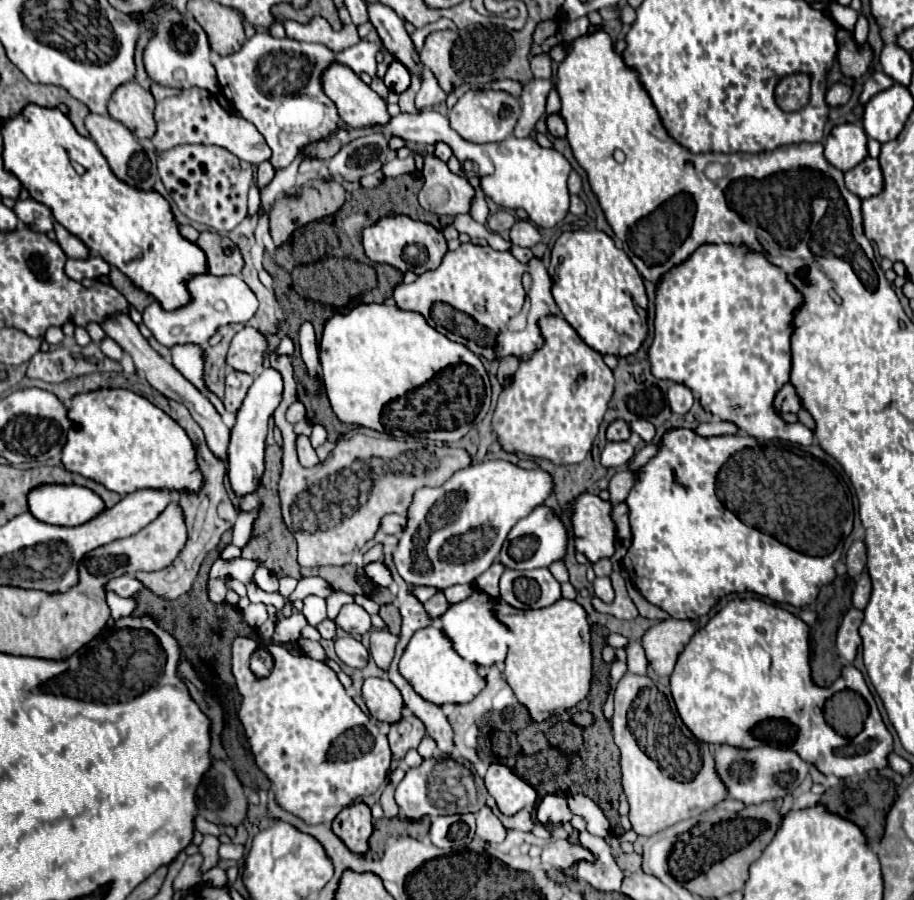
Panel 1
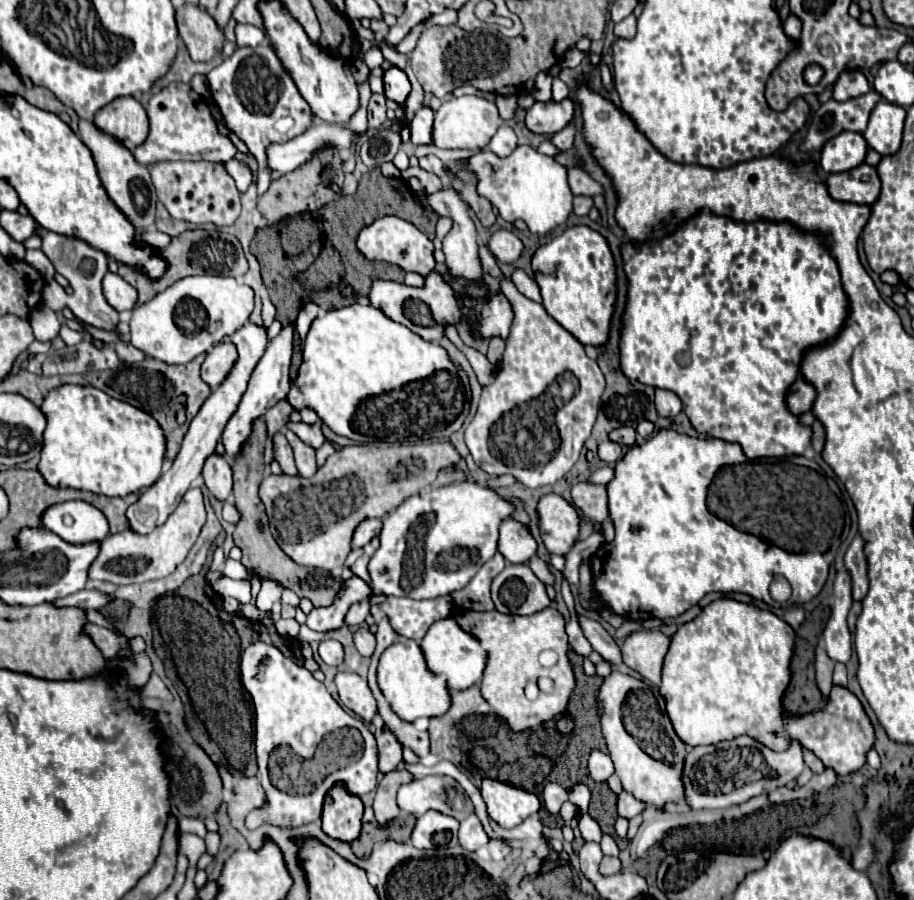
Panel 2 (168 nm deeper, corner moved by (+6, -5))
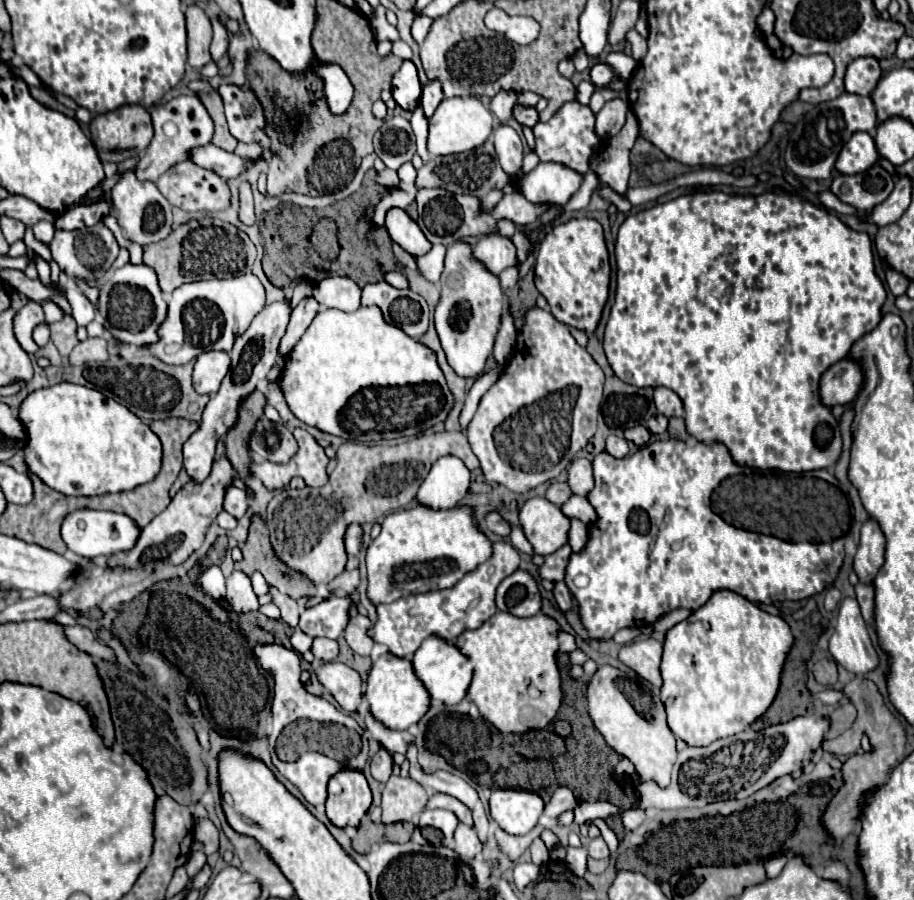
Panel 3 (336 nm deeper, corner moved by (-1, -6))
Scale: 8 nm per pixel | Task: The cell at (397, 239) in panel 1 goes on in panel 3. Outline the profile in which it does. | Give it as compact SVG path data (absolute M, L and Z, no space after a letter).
M392 207L386 213L386 229L392 241L396 241L400 247L404 247L410 255L424 255L430 251L428 239L424 239L424 233L416 225L416 221L410 219L410 215L404 209Z

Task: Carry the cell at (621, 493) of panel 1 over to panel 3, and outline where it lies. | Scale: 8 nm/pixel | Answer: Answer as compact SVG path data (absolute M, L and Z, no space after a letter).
M552 483L546 491L546 499L554 505L562 505L570 495L572 495L572 491L570 491L568 483Z

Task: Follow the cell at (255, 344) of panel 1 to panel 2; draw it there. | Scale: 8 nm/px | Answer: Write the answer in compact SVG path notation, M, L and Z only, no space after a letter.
M221 342L207 352L207 358L201 366L201 378L209 386L219 386L231 372L233 364L237 362L237 348L233 342Z

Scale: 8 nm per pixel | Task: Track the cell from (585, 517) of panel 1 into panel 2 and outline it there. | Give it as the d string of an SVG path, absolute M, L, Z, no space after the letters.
M547 494L539 500L541 536L551 554L569 554L579 538L581 518L573 504L559 494Z

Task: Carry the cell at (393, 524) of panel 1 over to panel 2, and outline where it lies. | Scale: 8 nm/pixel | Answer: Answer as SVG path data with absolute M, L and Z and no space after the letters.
M369 518L369 520L361 522L361 526L357 526L357 530L353 534L353 546L359 548L359 546L369 544L369 540L373 540L375 536L381 534L381 528L383 528L383 522L379 518Z

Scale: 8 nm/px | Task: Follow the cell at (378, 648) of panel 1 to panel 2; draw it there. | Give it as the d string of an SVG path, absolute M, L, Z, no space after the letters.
M367 624L359 626L359 628L353 632L353 638L355 638L355 646L357 646L359 654L365 656L365 658L371 658L373 652L375 652L375 636L367 630Z

